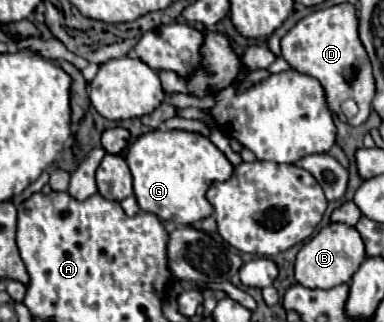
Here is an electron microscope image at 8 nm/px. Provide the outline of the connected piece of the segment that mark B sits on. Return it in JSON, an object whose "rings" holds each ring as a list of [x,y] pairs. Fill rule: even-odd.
{"rings":[[[332,222],[324,226],[312,240],[308,240],[300,252],[296,254],[294,264],[294,276],[296,282],[306,288],[334,288],[338,284],[350,282],[354,272],[360,268],[360,264],[366,260],[366,248],[362,244],[362,238],[354,226]]]}

